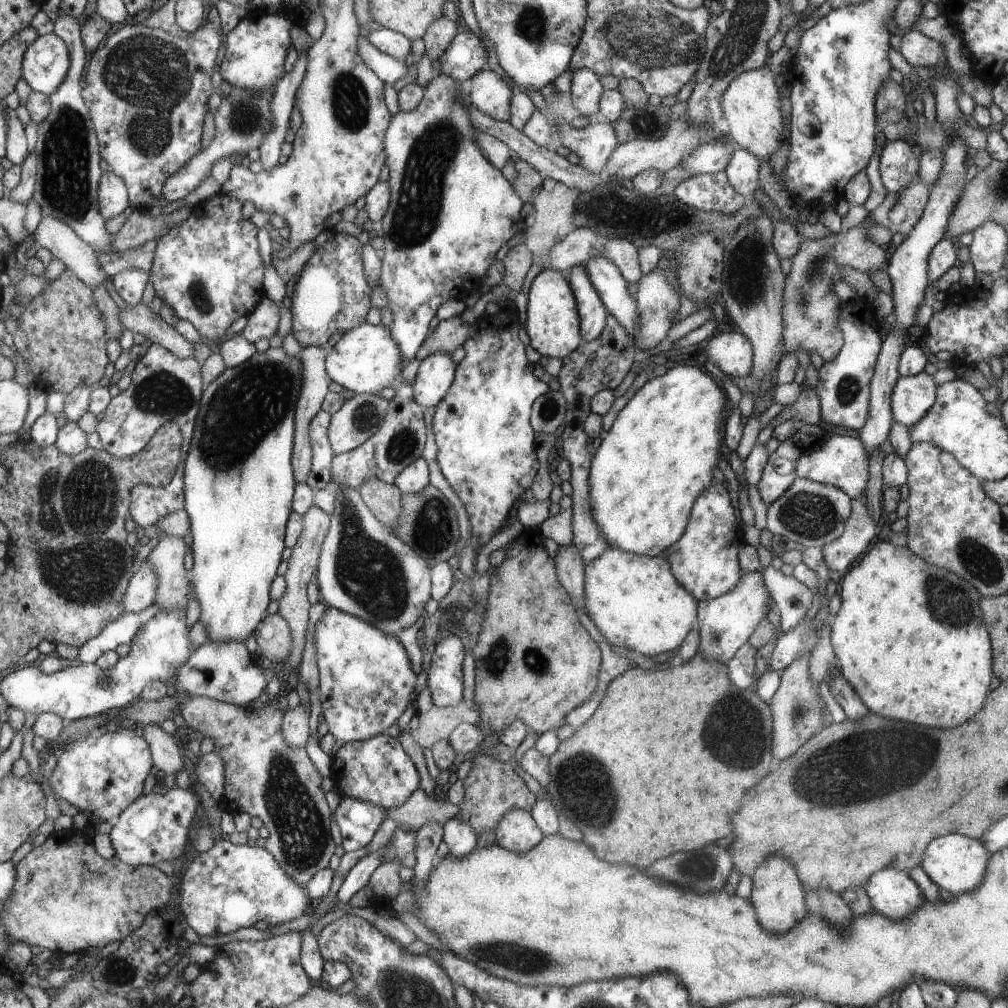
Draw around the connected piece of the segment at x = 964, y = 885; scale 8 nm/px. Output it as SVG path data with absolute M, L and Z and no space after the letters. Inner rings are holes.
M945 834L931 840L931 846L927 846L927 854L923 854L923 862L919 862L919 866L931 882L938 886L941 893L961 894L975 888L981 882L989 857L987 848L981 846L981 842L965 838L961 834Z

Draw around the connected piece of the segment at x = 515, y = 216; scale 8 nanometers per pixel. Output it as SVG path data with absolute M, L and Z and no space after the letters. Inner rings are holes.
M437 73L430 79L424 87L424 93L419 104L408 110L407 112L397 111L391 124L387 126L386 136L383 137L383 150L386 152L385 164L388 168L387 184L389 186L389 202L387 210L381 218L378 227L383 237L383 250L380 252L380 273L378 278L378 286L385 292L387 299L387 308L391 310L391 324L388 328L391 332L391 338L395 340L395 344L399 346L399 354L401 354L401 366L405 366L413 356L418 352L419 346L422 346L426 340L425 334L429 332L427 322L435 316L435 310L449 298L464 299L469 293L476 292L484 278L486 270L490 268L491 260L495 256L495 252L509 240L517 232L522 232L523 222L519 216L521 210L521 198L518 192L514 190L514 186L509 184L501 172L497 172L497 167L493 166L490 161L479 150L479 146L475 144L475 128L471 126L471 118L465 110L465 106L455 98L459 94L457 87L460 83L453 78L449 78L447 74Z

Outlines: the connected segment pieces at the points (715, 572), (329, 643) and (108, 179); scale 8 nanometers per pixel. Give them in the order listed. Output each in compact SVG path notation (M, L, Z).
M711 480L711 484L694 502L690 521L682 536L669 545L662 555L670 563L679 584L695 595L695 600L705 601L729 592L743 577L743 571L737 566L737 552L741 544L743 530L735 518L726 483Z
M327 607L319 622L315 622L313 644L319 676L319 700L329 734L334 740L345 743L362 741L374 737L379 732L385 732L385 728L391 726L397 720L397 716L405 710L415 680L405 649L399 644L398 638L383 634L383 630L373 628L357 616Z
M107 170L102 173L99 191L101 214L107 220L119 216L130 207L129 188L127 182L115 172Z

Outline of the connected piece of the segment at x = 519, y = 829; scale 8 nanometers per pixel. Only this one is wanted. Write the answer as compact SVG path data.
M511 808L495 826L494 844L511 852L527 852L543 838L530 811Z

